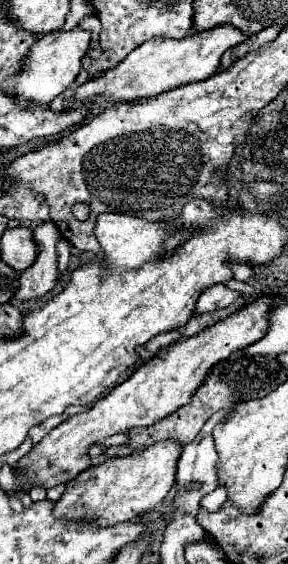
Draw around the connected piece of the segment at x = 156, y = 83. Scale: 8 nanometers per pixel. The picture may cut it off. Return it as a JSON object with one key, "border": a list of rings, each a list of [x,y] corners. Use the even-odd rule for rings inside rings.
{"border":[[[217,26],[217,28],[205,30],[201,34],[187,36],[183,40],[153,38],[153,40],[141,44],[139,48],[135,48],[115,68],[109,68],[103,74],[99,74],[99,76],[87,80],[83,86],[79,86],[73,92],[73,100],[95,104],[97,98],[103,96],[107,102],[133,104],[133,102],[139,102],[145,98],[155,98],[161,92],[167,92],[175,86],[199,82],[199,80],[205,80],[205,78],[217,74],[223,52],[237,46],[243,40],[247,40],[247,36],[239,30],[235,30],[233,26]]]}

